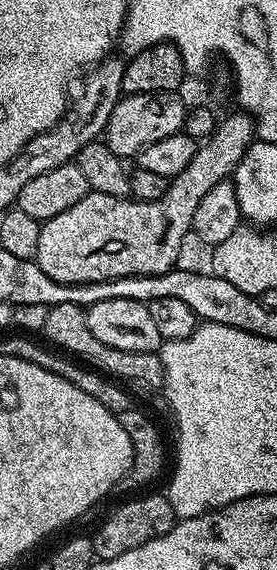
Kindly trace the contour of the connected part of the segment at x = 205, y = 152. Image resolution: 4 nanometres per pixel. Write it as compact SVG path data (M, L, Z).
M237 109L234 115L222 118L213 128L213 136L204 140L198 146L195 157L187 164L187 169L169 180L167 193L159 197L159 201L143 201L126 197L111 197L107 193L90 191L83 201L71 205L71 209L63 209L63 213L44 220L39 233L39 249L37 264L51 281L60 283L98 283L111 281L128 275L162 275L178 266L177 258L181 255L181 246L185 243L185 234L190 234L195 209L199 209L199 201L215 185L226 182L232 176L233 170L243 161L243 153L255 142L257 125L252 115Z

